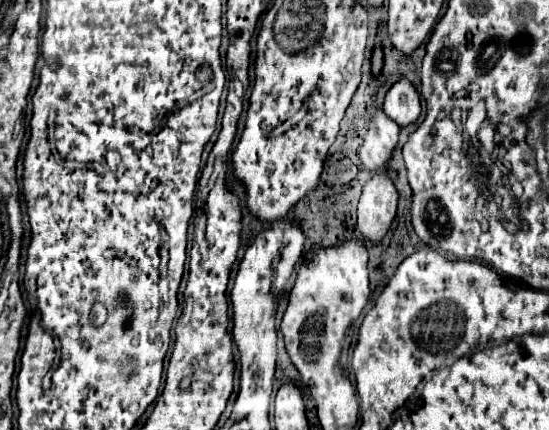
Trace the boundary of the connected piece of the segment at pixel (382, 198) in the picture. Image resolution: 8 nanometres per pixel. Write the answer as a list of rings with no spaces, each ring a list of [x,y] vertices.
[[[385,172],[373,174],[363,186],[357,210],[357,226],[363,238],[379,242],[389,230],[397,212],[397,188]]]

